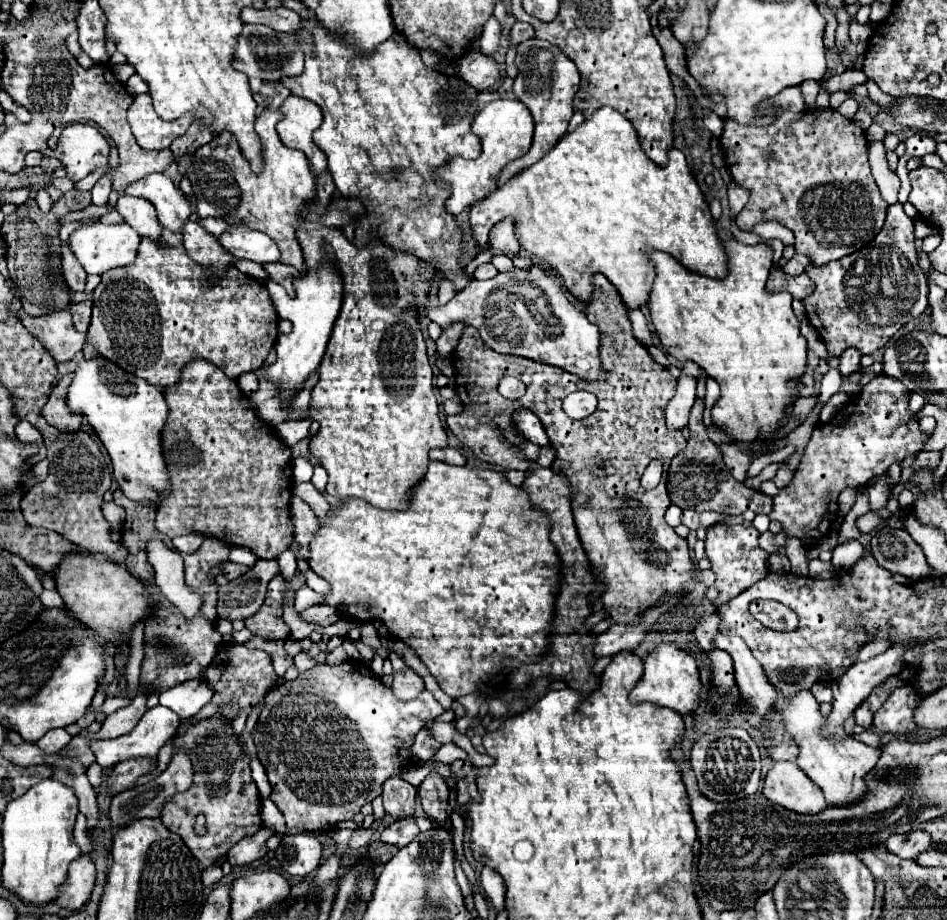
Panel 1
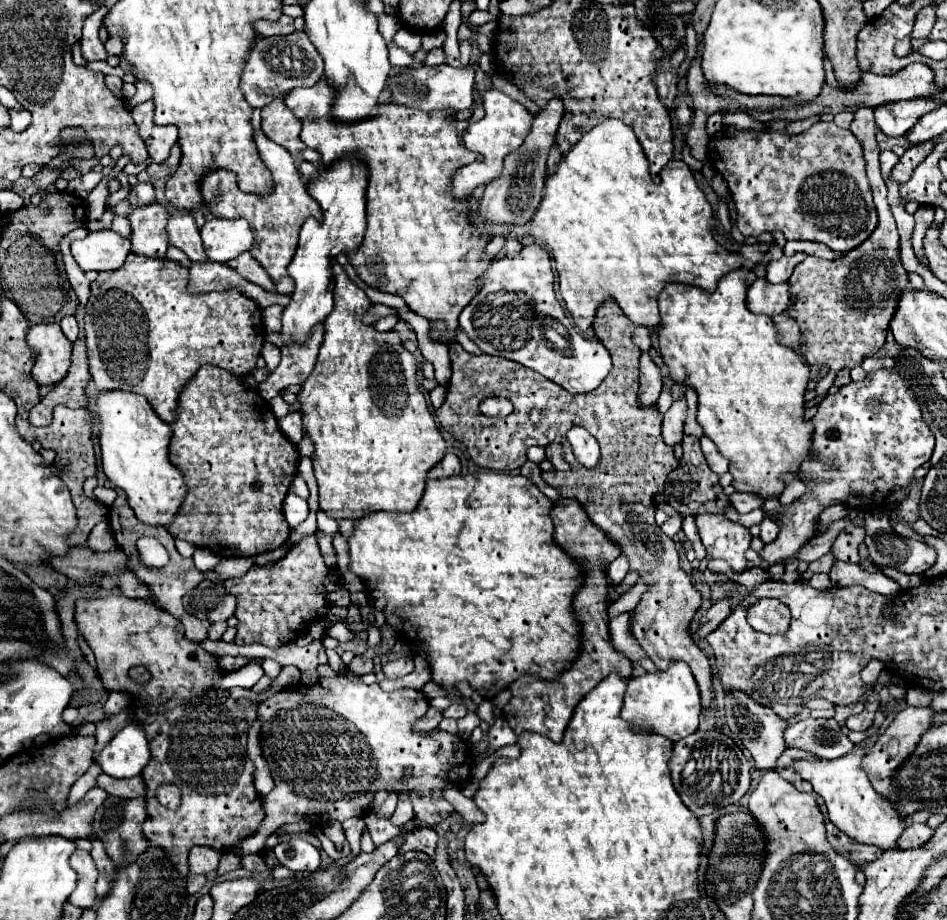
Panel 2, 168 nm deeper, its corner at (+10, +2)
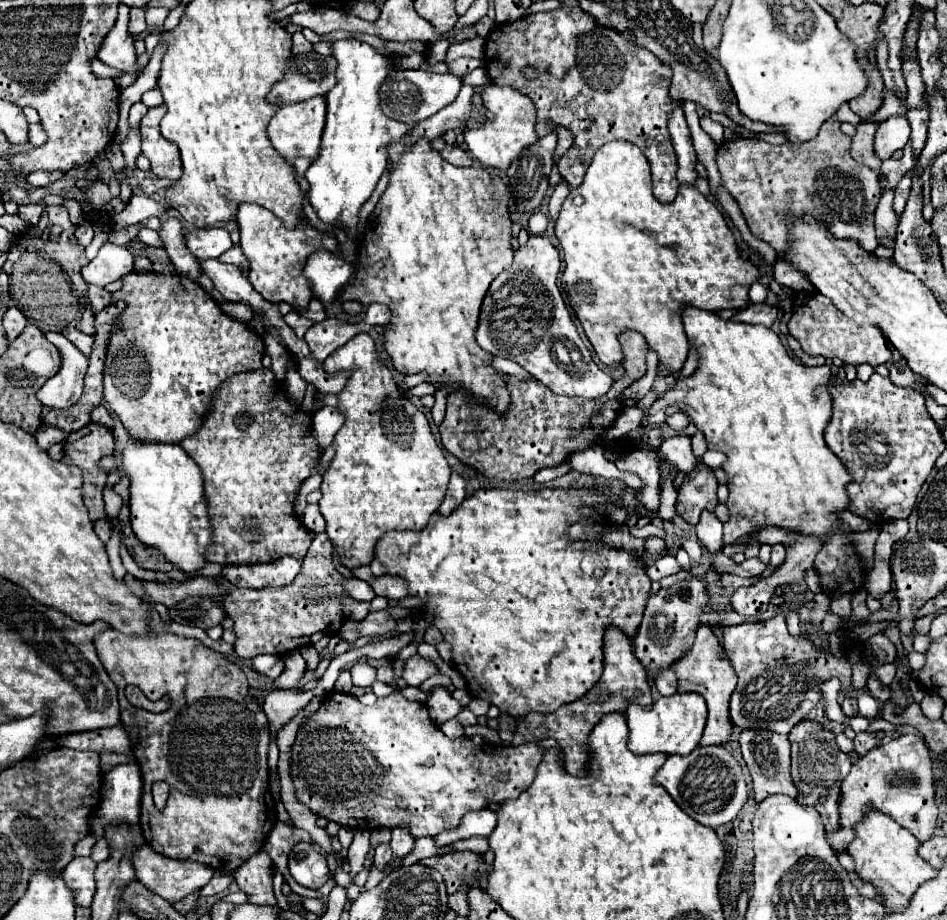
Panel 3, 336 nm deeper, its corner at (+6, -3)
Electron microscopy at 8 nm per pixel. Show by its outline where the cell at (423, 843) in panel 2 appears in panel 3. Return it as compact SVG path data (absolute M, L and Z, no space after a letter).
M458 851L442 857L430 857L420 863L442 873L448 895L456 893L462 885L472 885L478 879L478 873L488 877L488 873L492 871L492 867L484 861L484 857L472 851Z

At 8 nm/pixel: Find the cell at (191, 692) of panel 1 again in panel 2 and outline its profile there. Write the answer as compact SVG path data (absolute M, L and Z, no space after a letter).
M250 664L240 668L238 672L226 672L222 678L218 678L212 688L214 690L228 690L232 686L242 686L242 688L252 688L258 680L262 678L262 666Z

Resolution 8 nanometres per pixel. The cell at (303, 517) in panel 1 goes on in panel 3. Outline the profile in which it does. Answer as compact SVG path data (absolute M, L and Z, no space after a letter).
M320 533L314 537L308 555L302 561L302 569L290 585L282 589L234 587L224 599L224 611L234 621L234 651L238 657L254 659L264 653L280 655L312 645L324 635L336 635L344 623L342 599L346 597L346 591L342 581L344 577L332 563L332 543L326 533Z

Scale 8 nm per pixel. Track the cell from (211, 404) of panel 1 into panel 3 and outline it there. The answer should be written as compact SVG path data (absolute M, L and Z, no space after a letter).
M266 367L228 377L214 397L212 409L200 431L180 443L204 475L208 515L214 531L214 543L208 547L208 561L220 565L254 565L274 563L286 555L302 559L314 533L302 525L294 511L294 501L300 485L320 469L322 449L312 429L312 415L324 407L322 401L314 401L314 405L304 411L302 405L288 401L284 385L276 381L272 369Z

